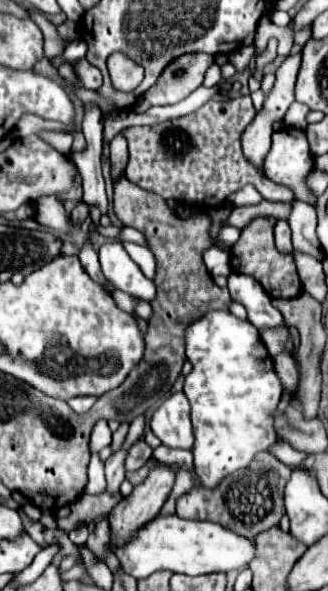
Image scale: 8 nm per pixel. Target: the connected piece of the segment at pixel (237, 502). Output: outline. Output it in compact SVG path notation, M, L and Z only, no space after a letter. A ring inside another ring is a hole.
M260 452L260 454L256 454L252 466L238 470L236 474L224 478L224 482L220 482L214 490L204 490L198 482L192 492L178 498L176 514L180 518L188 518L188 520L216 522L244 538L254 538L256 534L260 534L280 522L280 518L284 514L282 494L284 494L284 486L286 486L288 478L290 478L290 472L292 472L292 468L286 466L284 462L280 462L274 454ZM264 490L270 490L272 504L264 504L264 496L262 496Z

